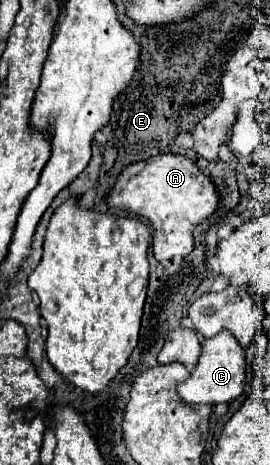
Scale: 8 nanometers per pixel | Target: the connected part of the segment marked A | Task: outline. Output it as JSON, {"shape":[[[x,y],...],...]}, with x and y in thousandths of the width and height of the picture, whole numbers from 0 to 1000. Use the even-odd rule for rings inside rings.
{"shape":[[[574,333],[456,359],[389,432],[404,445],[537,467],[559,484],[567,553],[611,561],[685,553],[715,540],[715,492],[789,462],[811,424],[789,389],[707,342],[670,333]]]}

